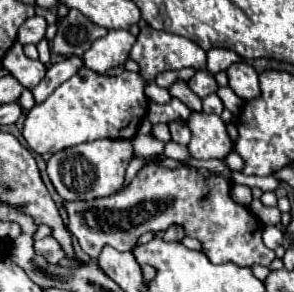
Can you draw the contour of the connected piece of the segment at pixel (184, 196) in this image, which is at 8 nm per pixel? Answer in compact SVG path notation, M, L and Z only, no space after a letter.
M145 166L125 188L119 192L95 198L93 202L63 202L69 218L69 232L79 240L79 246L91 258L97 258L99 250L109 244L119 252L135 248L143 232L161 232L171 224L185 228L187 236L201 240L203 252L213 264L235 262L239 266L263 264L269 266L275 252L261 240L263 224L255 220L253 212L229 198L231 184L203 168L189 170L185 166L167 170L161 166Z

